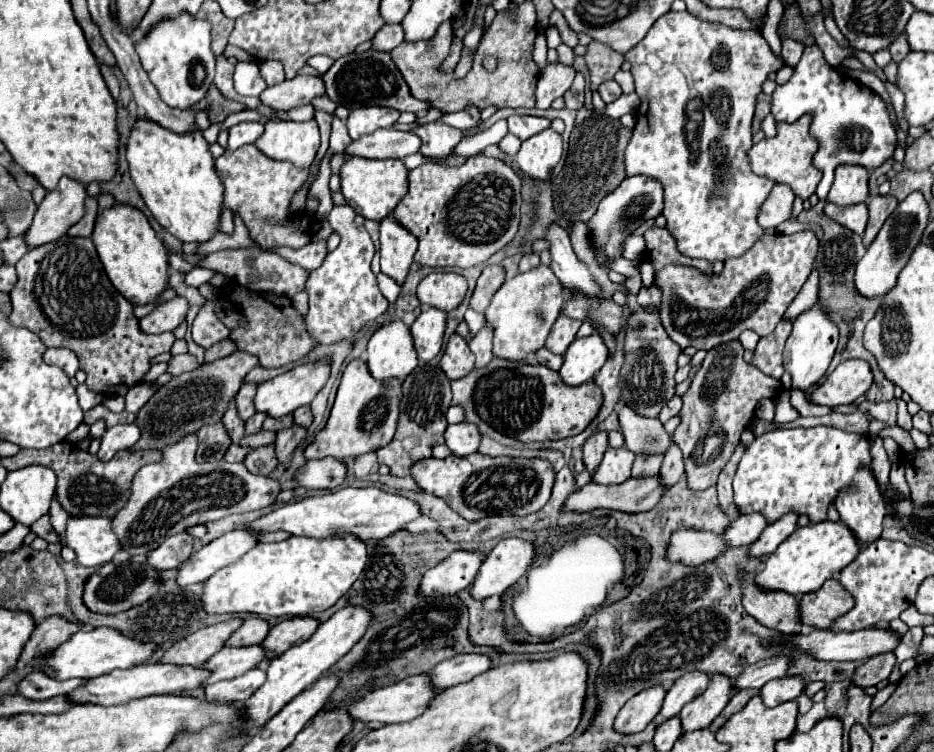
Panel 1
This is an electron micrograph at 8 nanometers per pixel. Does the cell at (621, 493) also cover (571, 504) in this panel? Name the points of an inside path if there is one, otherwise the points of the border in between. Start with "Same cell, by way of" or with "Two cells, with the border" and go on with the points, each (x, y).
Same cell, by way of (596, 497)

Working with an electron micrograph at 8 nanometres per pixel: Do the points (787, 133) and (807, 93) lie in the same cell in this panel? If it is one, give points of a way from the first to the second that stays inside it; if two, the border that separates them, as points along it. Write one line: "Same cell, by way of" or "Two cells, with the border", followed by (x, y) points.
Two cells, with the border (776, 121), (793, 123), (797, 122), (805, 114), (812, 116), (809, 128), (810, 135), (818, 144), (817, 153), (812, 159), (813, 164)

